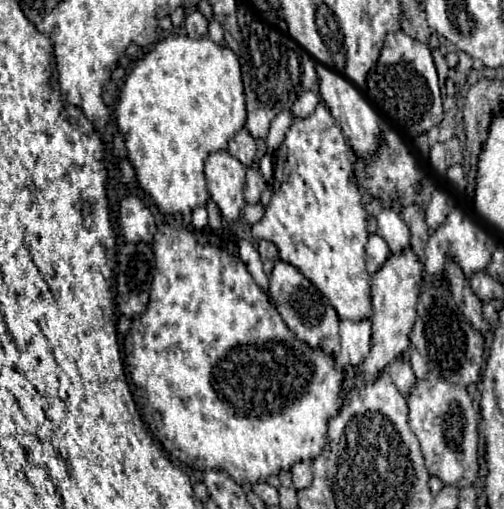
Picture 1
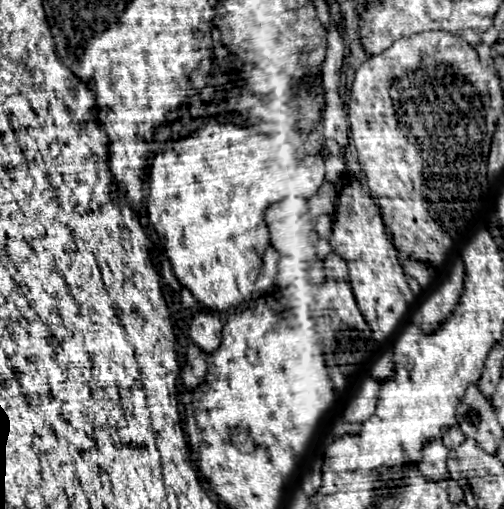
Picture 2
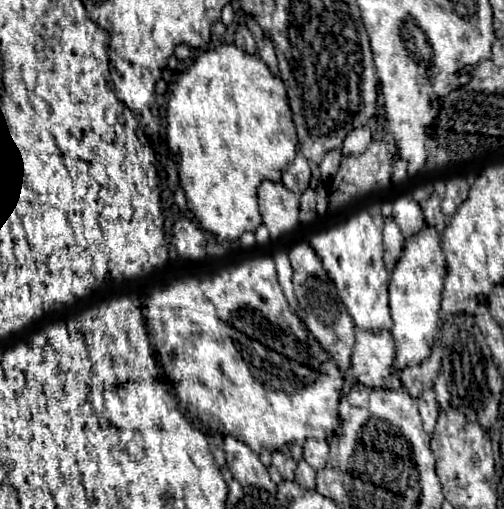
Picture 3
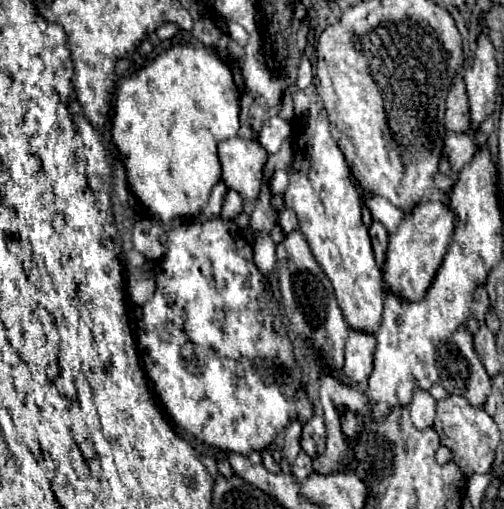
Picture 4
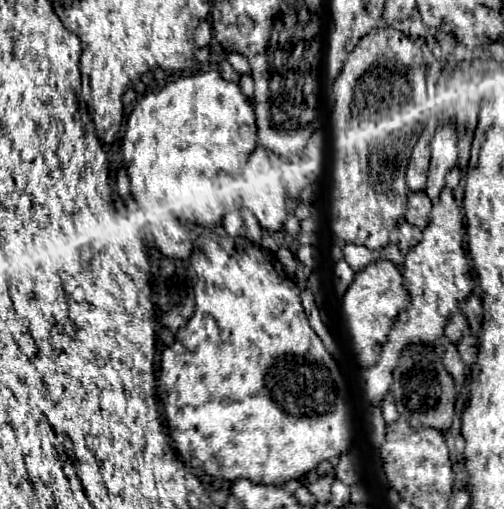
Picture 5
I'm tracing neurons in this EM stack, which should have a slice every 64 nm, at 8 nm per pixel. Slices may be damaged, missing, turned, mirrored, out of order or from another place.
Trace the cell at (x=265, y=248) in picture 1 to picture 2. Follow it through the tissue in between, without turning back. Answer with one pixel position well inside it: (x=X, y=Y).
(x=336, y=269)

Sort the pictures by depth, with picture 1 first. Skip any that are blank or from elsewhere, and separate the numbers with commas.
1, 3, 5, 4, 2

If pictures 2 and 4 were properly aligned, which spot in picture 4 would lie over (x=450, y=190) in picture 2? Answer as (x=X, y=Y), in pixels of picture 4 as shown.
(x=410, y=124)

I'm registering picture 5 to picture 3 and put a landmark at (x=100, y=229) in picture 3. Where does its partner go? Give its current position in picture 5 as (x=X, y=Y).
(x=50, y=240)

